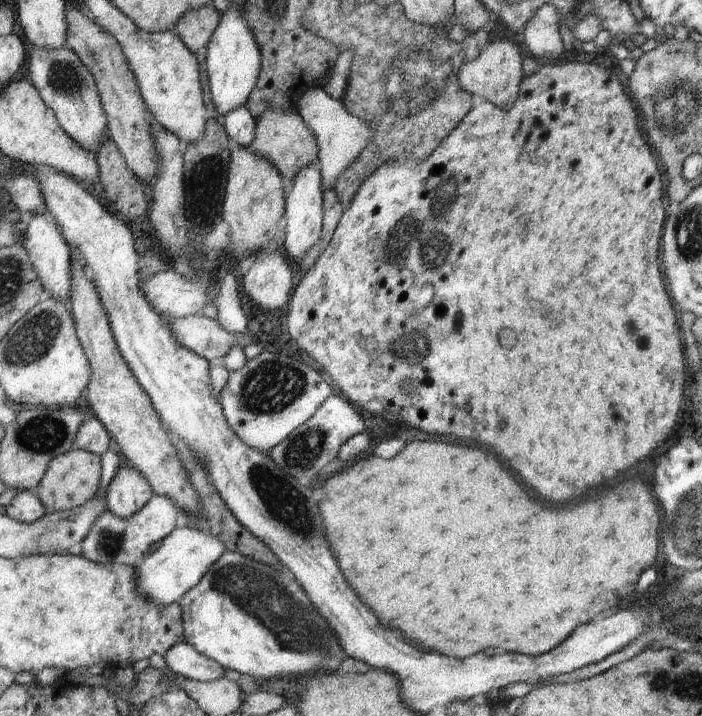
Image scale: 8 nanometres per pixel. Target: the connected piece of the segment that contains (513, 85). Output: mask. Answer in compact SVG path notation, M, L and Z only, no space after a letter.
M510 40L489 41L476 60L466 62L458 73L458 82L464 92L471 94L476 101L484 100L502 108L509 109L518 98L519 86L523 79L523 59L518 46Z

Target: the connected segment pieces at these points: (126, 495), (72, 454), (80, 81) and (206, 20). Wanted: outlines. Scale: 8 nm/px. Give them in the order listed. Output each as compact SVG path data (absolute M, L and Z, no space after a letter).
M121 466L107 488L105 506L114 516L126 520L142 510L152 495L152 487L142 473Z
M76 449L56 456L50 461L40 484L34 491L42 506L46 508L46 514L80 508L97 494L101 474L100 458L101 455Z
M28 45L28 61L24 71L28 81L38 90L44 104L54 111L58 124L76 144L98 154L102 140L106 140L107 118L101 104L92 73L84 66L80 57L69 48L44 50Z
M212 3L198 10L189 10L176 23L173 31L178 38L193 52L207 46L214 30L220 24L221 14Z

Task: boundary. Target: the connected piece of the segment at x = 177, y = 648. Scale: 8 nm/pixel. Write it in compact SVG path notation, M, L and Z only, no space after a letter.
M186 642L174 644L163 657L170 671L190 680L206 683L224 677L223 666Z

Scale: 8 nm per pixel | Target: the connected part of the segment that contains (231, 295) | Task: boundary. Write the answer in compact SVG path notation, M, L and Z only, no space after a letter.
M228 270L222 280L224 282L222 282L218 297L215 299L218 315L216 320L230 334L246 334L248 333L246 316L238 302L238 278L234 276L232 270Z

